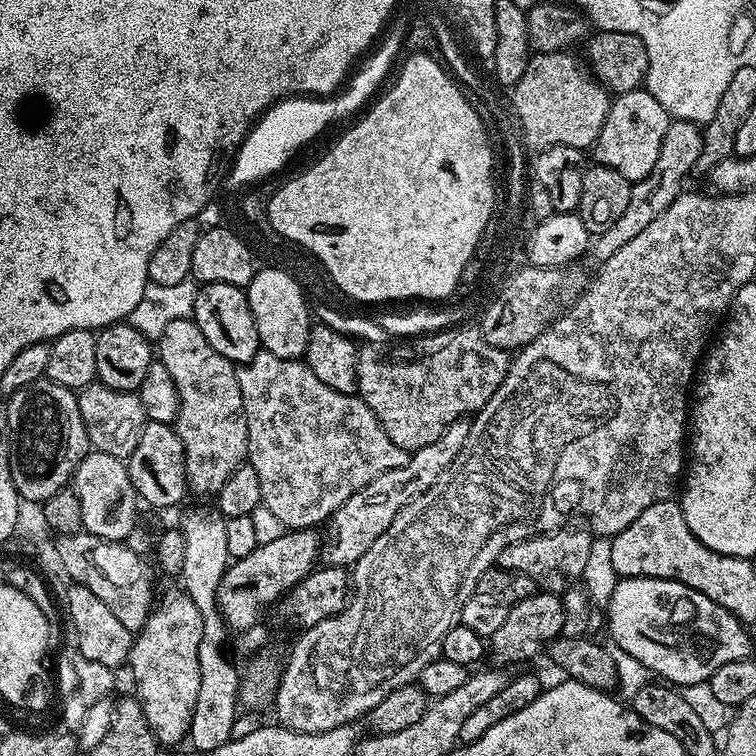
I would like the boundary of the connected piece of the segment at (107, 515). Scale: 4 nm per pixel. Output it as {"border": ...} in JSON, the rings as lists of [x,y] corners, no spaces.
{"border":[[[95,450],[89,451],[72,475],[70,487],[76,492],[78,502],[81,503],[82,522],[84,523],[83,531],[109,542],[127,541],[127,536],[136,528],[136,504],[138,505],[138,497],[134,486],[130,482],[128,465],[125,461],[114,458],[110,454],[102,454]]]}

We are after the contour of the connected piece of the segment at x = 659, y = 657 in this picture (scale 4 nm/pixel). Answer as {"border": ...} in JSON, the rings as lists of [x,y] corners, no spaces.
{"border":[[[620,578],[606,605],[606,632],[612,635],[611,643],[672,686],[708,682],[720,666],[749,659],[752,640],[744,628],[742,621],[718,602],[710,602],[706,594],[677,580]]]}

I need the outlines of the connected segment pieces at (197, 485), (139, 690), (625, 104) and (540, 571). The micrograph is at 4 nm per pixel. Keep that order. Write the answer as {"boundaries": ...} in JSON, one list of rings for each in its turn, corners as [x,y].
{"boundaries":[[[[191,318],[172,321],[162,330],[158,339],[158,358],[173,376],[174,386],[178,386],[180,405],[174,427],[184,447],[184,474],[188,477],[188,487],[200,496],[215,497],[222,490],[226,478],[230,478],[230,474],[245,463],[248,454],[246,414],[242,406],[242,390],[238,386],[237,365],[222,358],[222,354],[218,354],[218,350],[206,342],[202,330],[198,330],[196,321]]],[[[180,586],[159,593],[148,621],[132,641],[127,667],[136,683],[135,699],[140,701],[146,722],[161,746],[176,744],[189,735],[200,682],[199,643],[202,615]]],[[[647,90],[621,92],[609,103],[606,122],[590,149],[591,159],[610,170],[618,170],[627,180],[646,178],[654,170],[654,162],[658,162],[658,150],[662,150],[662,138],[666,138],[669,123],[668,111]]],[[[565,526],[557,532],[548,532],[545,536],[532,536],[528,540],[514,542],[498,554],[496,564],[518,574],[526,574],[526,578],[536,583],[537,589],[562,594],[569,586],[579,585],[583,581],[594,539],[593,533],[587,527],[572,527],[576,526]]]]}

